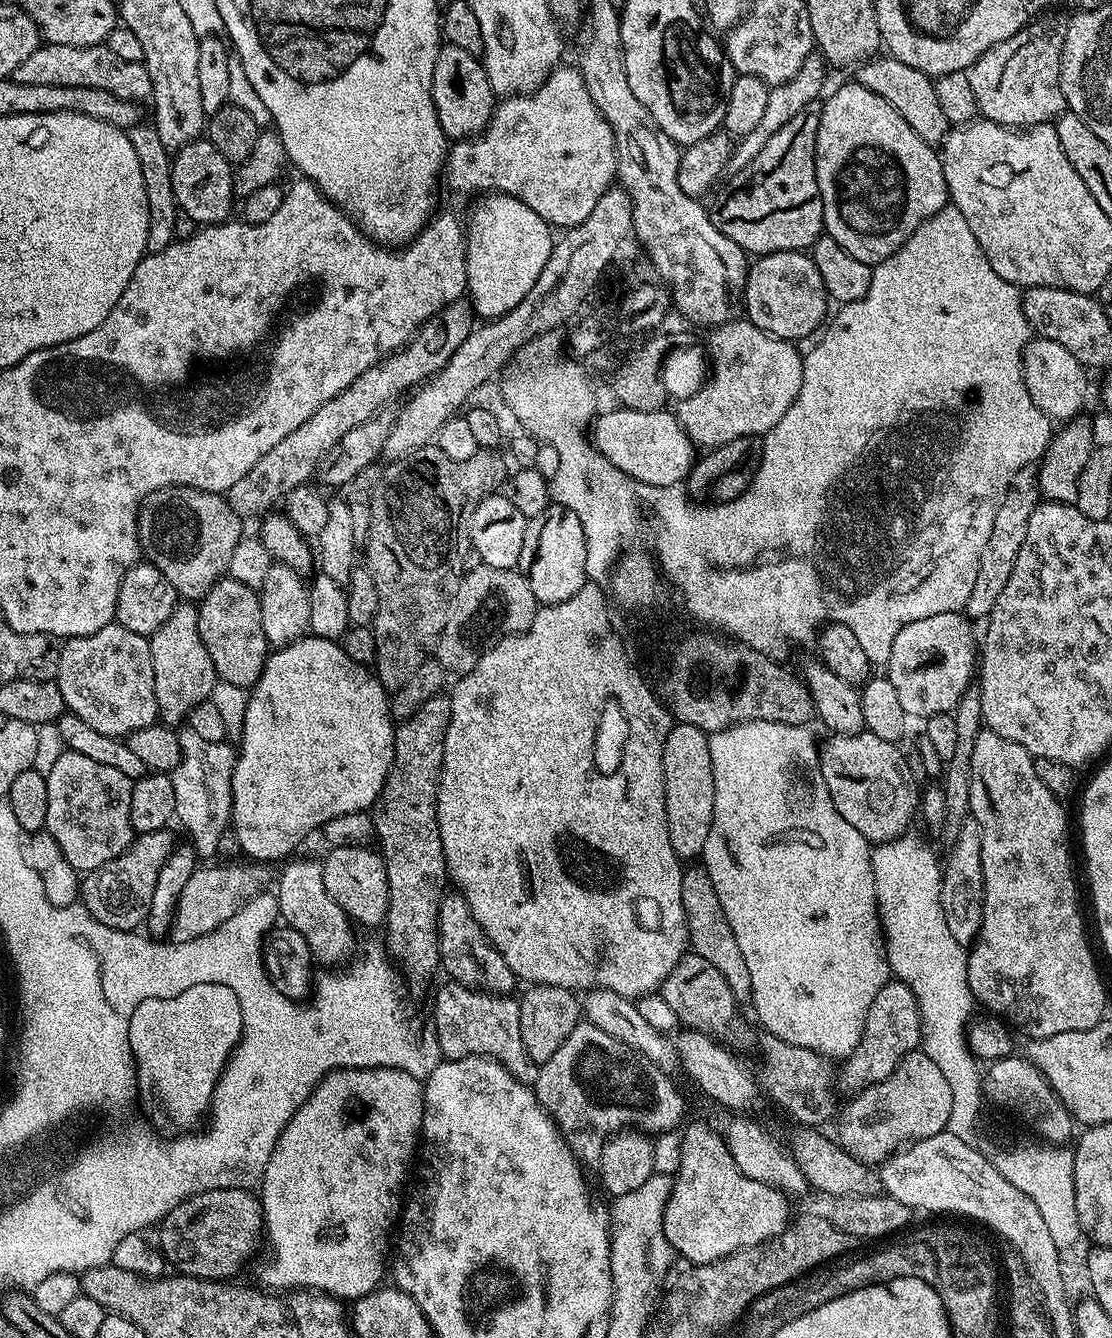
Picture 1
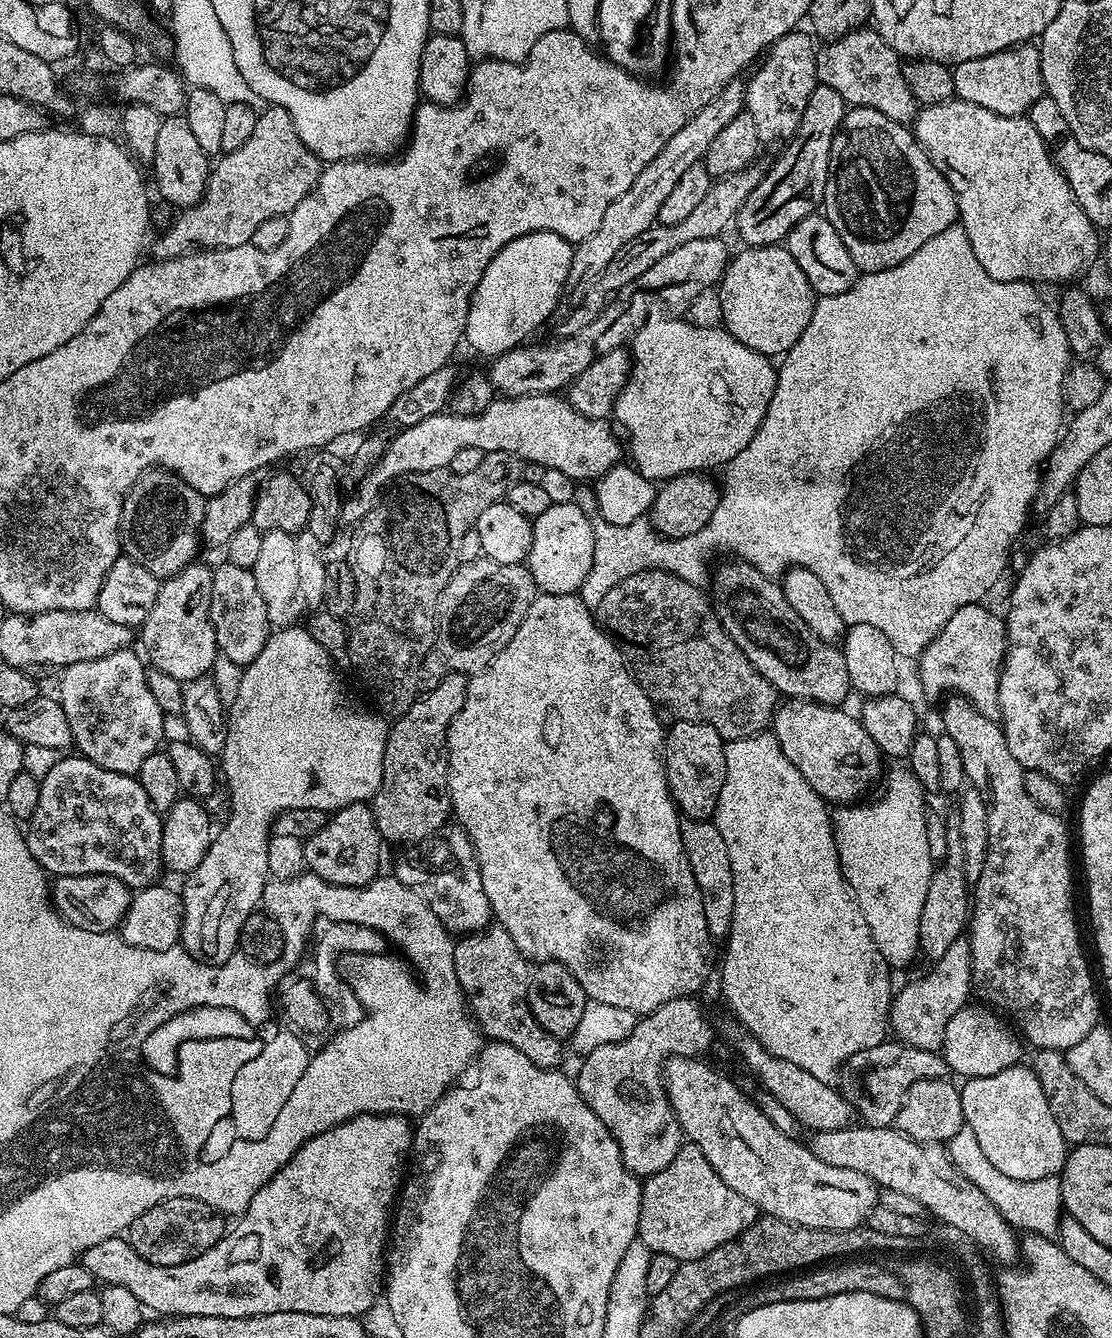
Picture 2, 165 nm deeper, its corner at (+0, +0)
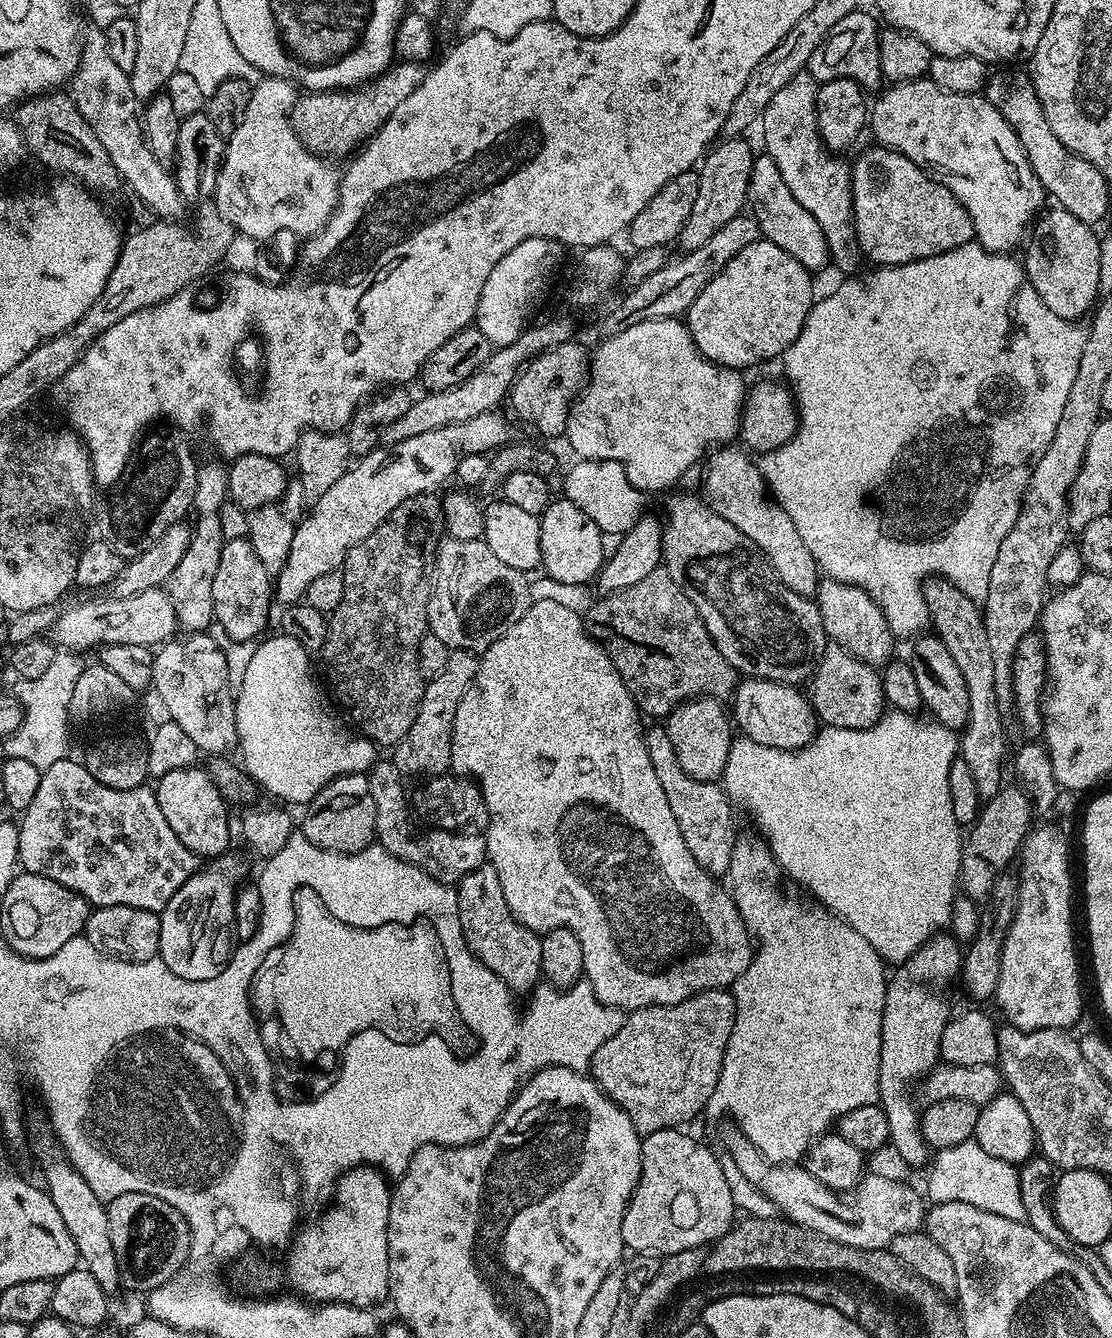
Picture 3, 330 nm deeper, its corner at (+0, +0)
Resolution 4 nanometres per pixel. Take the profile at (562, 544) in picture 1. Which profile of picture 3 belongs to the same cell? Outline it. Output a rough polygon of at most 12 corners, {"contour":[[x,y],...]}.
{"contour":[[553,499],[539,518],[543,575],[595,581],[603,533],[574,502]]}

